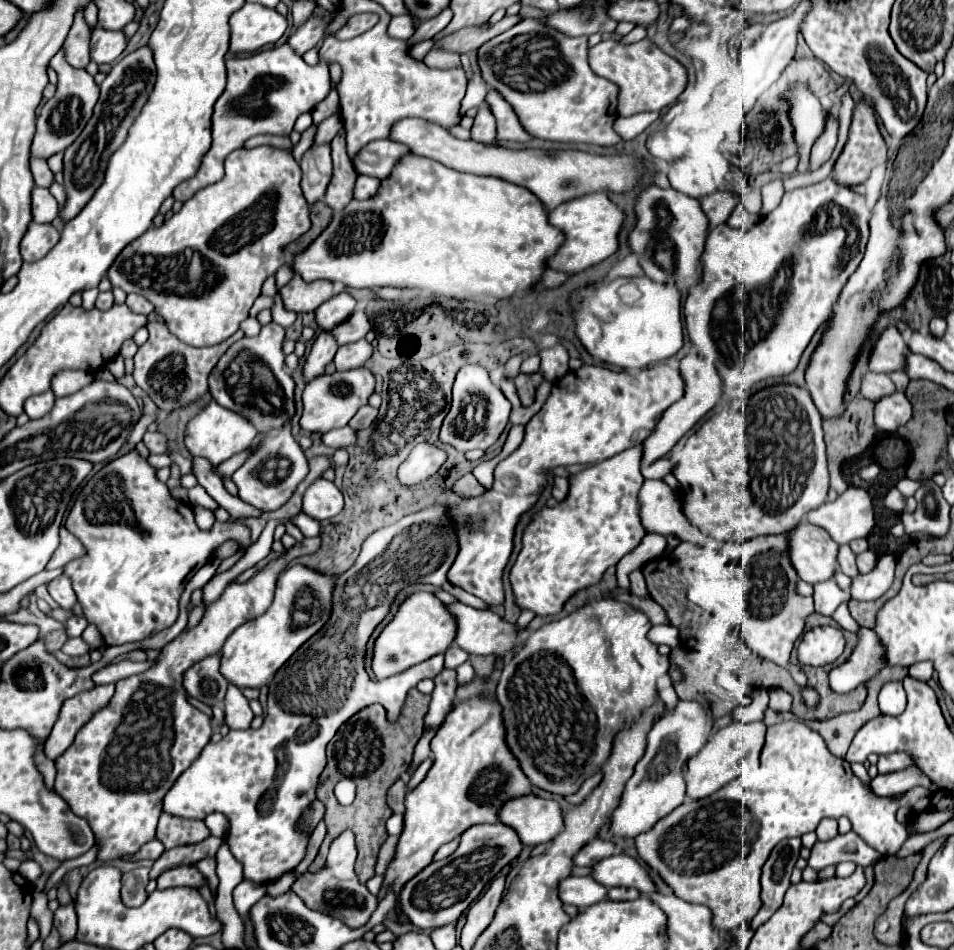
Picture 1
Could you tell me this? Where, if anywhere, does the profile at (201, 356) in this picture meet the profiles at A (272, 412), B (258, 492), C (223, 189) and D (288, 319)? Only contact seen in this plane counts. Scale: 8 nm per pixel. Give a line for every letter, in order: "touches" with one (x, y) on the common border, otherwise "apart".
A: touches (219, 360)
B: apart
C: touches (189, 344)
D: apart

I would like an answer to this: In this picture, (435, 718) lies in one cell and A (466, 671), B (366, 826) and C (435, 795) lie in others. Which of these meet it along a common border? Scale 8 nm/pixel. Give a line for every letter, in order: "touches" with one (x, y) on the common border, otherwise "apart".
A: touches (456, 677)
B: touches (427, 711)
C: touches (445, 718)

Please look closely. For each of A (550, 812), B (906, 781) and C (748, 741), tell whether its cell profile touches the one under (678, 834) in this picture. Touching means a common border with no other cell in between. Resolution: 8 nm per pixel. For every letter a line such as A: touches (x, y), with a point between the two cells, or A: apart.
A: apart
B: touches (896, 793)
C: touches (762, 747)

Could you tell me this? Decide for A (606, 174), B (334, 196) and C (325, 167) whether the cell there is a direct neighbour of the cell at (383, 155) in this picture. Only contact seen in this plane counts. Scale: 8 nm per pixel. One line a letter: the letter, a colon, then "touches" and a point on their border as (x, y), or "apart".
A: touches (399, 143)
B: touches (353, 167)
C: apart

